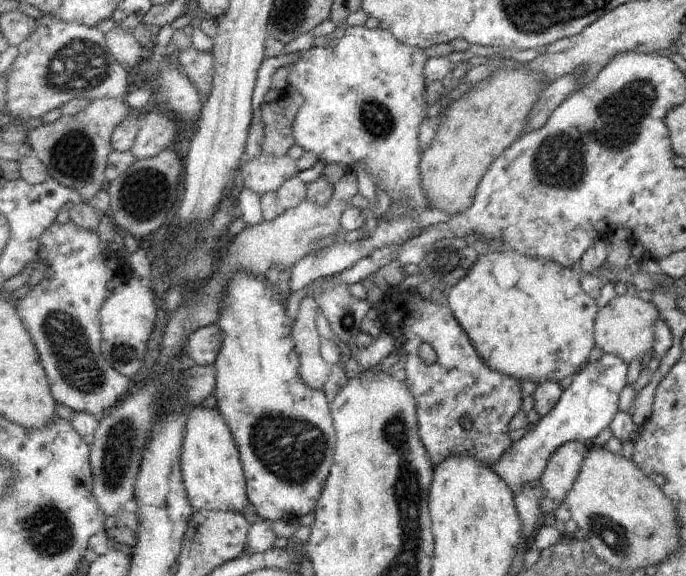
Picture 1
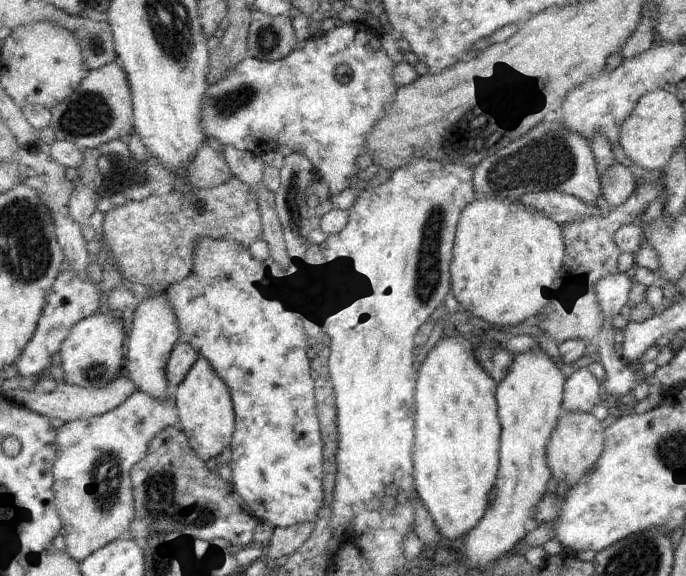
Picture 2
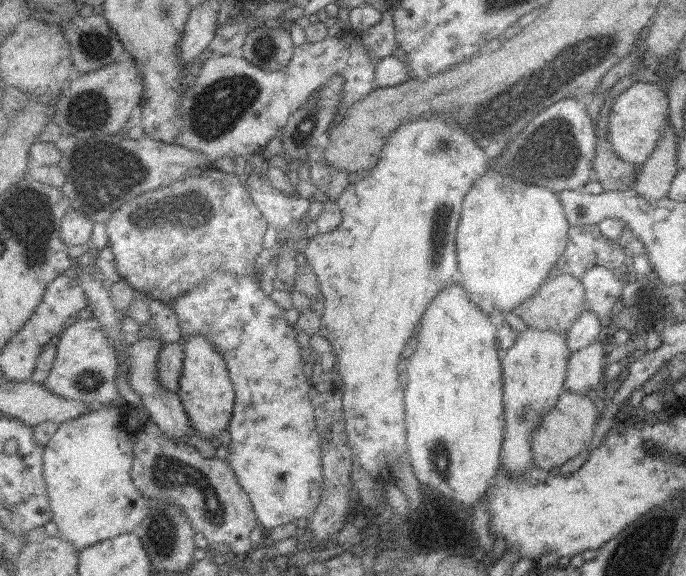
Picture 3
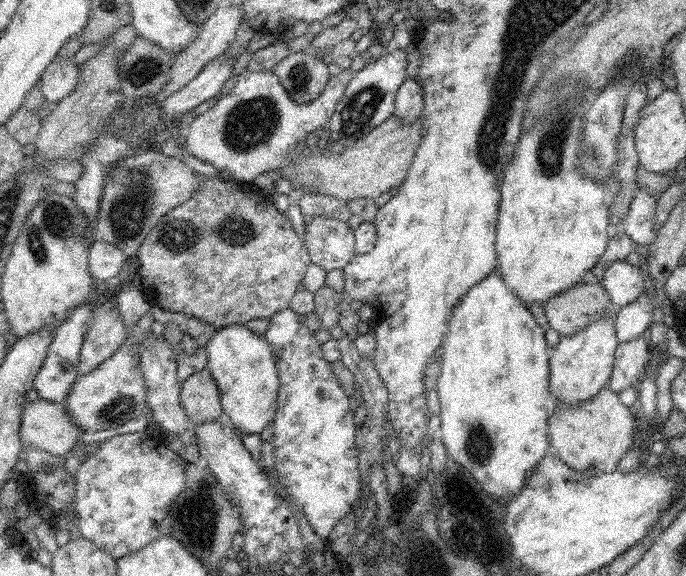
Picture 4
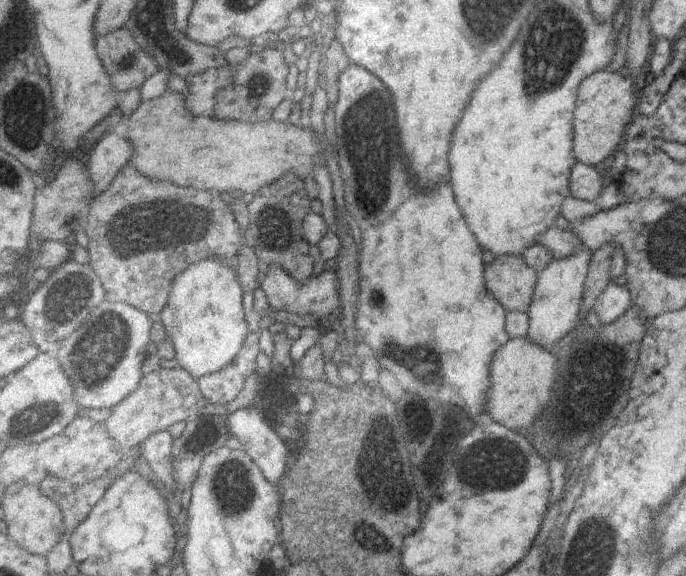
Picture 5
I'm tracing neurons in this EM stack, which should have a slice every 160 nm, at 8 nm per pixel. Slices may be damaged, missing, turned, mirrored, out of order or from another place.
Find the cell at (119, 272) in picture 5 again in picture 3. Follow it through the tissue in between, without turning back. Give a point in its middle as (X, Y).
(167, 242)

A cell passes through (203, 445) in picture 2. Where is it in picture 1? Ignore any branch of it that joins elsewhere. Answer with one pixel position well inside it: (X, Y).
(213, 466)

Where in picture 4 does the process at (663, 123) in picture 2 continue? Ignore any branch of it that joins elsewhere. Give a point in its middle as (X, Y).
(664, 137)

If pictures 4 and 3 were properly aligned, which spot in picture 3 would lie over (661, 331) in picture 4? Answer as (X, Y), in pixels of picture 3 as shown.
(622, 319)

